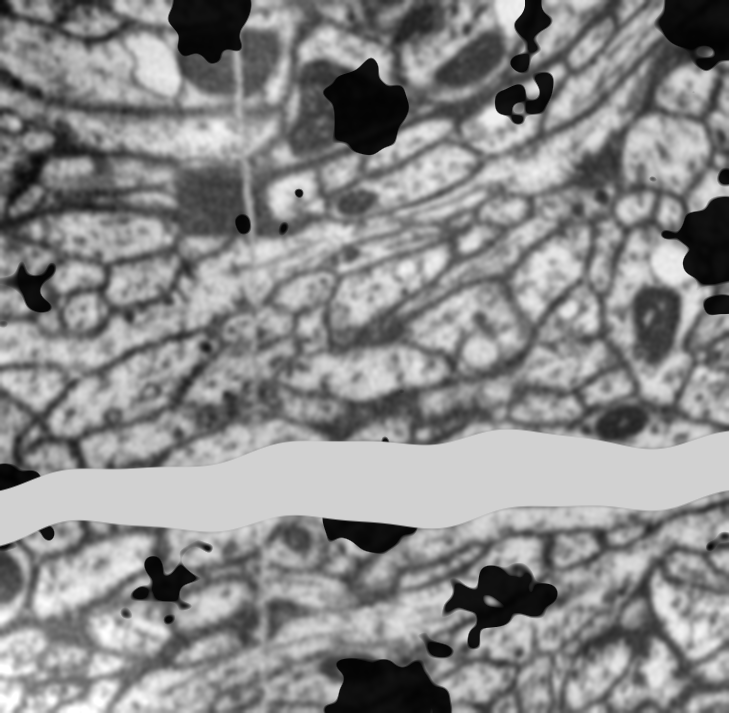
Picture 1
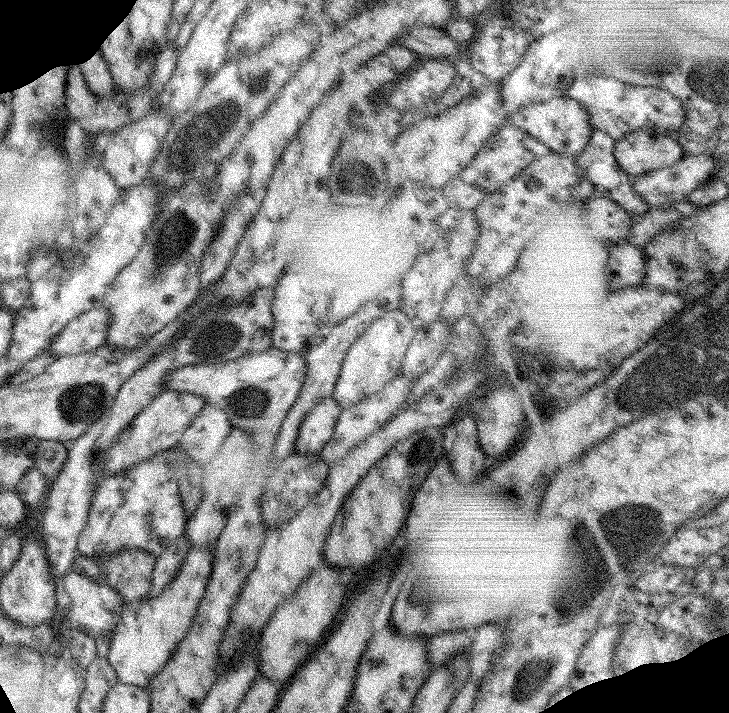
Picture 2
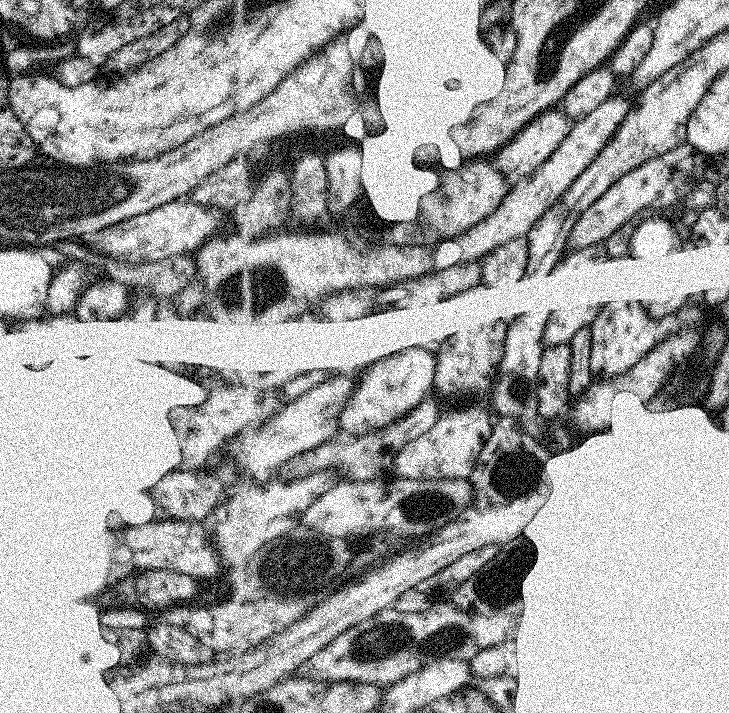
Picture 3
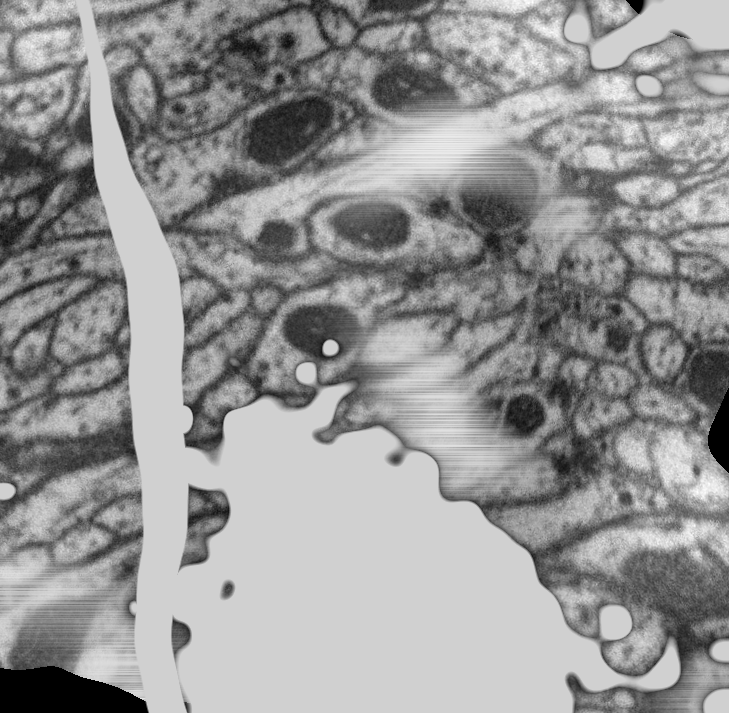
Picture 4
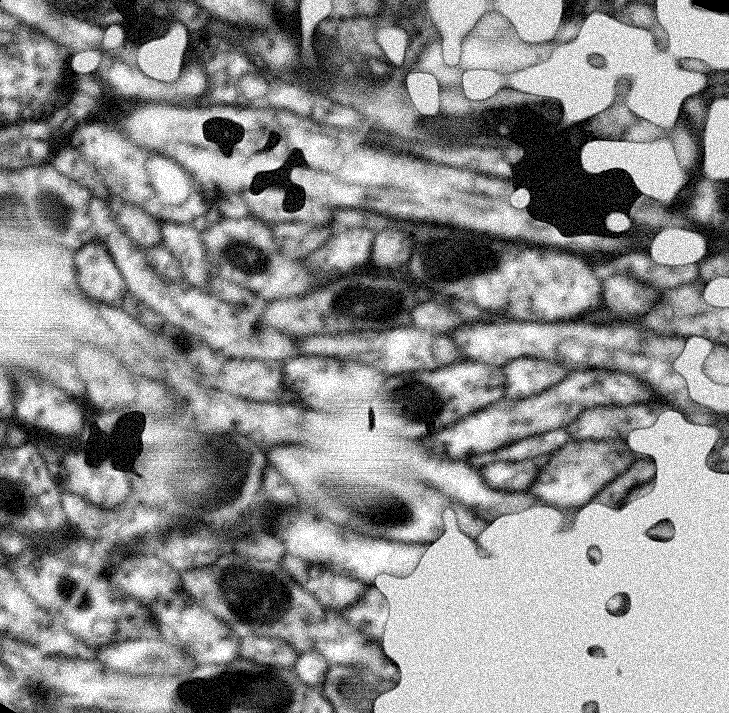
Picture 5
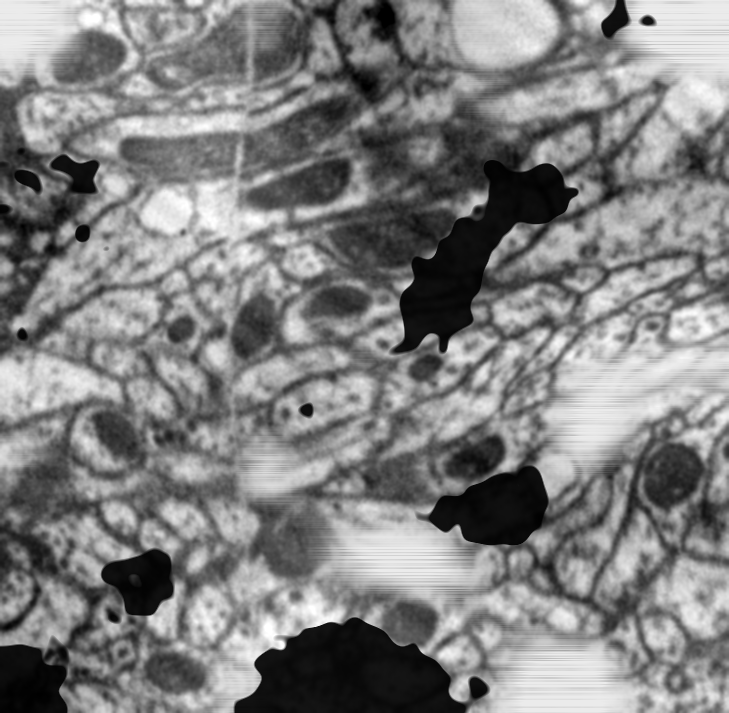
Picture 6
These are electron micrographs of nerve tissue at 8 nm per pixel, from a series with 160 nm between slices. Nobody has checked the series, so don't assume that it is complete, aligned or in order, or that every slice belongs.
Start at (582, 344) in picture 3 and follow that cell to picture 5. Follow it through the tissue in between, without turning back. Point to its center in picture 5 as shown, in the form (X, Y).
(519, 478)

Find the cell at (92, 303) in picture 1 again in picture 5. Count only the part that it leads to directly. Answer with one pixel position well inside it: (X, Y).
(99, 281)

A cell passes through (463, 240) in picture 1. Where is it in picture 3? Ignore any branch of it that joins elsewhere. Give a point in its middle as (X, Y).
(469, 364)

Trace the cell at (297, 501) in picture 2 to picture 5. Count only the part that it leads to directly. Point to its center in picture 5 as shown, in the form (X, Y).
(526, 378)

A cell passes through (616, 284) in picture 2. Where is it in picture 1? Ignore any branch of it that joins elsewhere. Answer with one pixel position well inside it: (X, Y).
(67, 276)

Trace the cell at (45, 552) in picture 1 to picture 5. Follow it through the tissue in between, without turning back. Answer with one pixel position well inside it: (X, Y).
(109, 386)

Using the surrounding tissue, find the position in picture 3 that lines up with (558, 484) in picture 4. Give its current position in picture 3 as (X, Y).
(166, 236)

